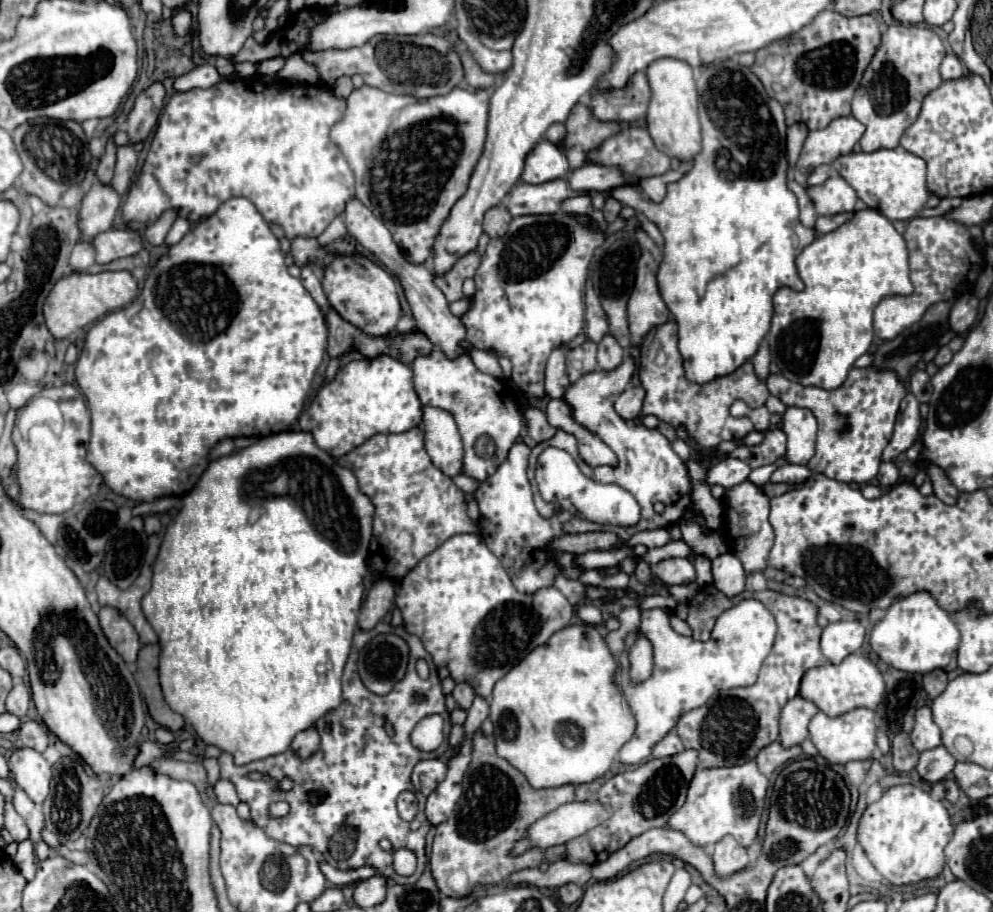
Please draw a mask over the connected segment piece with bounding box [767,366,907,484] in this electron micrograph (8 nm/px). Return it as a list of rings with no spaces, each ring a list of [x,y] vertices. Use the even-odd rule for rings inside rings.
[[[871,366],[851,368],[847,380],[837,390],[803,386],[783,378],[781,374],[771,374],[767,378],[767,390],[785,406],[807,408],[817,418],[817,452],[807,464],[811,472],[857,484],[867,484],[877,476],[881,452],[893,434],[899,404],[907,394],[905,382],[901,382],[893,370],[875,370]]]

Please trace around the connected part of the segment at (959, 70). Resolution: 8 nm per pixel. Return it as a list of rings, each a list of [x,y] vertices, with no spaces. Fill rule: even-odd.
[[[947,54],[941,62],[943,80],[955,80],[955,78],[961,78],[963,74],[965,74],[965,68],[963,68],[961,60],[955,54]]]

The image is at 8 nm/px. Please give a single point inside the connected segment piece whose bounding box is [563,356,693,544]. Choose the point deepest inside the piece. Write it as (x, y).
(647, 466)

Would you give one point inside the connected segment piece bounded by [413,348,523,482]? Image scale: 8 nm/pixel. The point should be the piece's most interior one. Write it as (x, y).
(489, 421)

